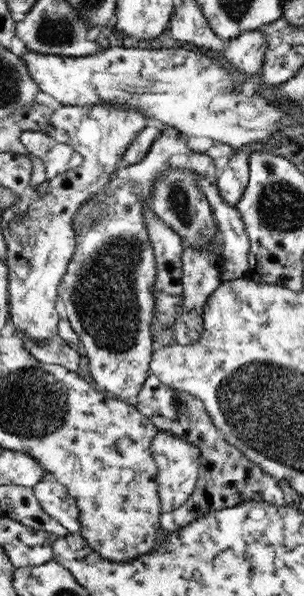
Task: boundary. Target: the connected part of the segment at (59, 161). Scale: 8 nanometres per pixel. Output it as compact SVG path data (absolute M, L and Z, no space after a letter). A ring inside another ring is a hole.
M22 132L21 144L23 152L42 160L50 179L78 168L84 161L78 152L56 141L47 132Z

